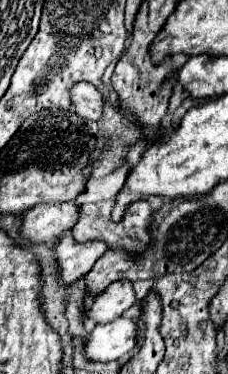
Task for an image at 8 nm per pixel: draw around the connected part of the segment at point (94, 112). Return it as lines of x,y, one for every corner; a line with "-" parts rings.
77,83
71,91
71,99
81,117
91,121
99,121
103,117
103,95
91,83

